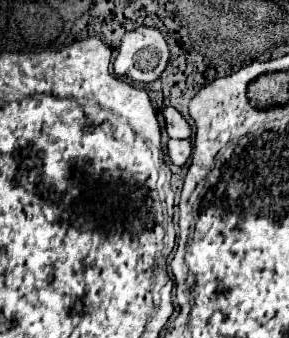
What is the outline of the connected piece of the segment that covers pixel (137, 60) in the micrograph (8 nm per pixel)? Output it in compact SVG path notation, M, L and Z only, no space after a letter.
M139 26L131 32L125 32L125 36L121 38L121 46L113 60L113 70L117 76L125 76L135 84L149 84L161 76L161 72L167 66L167 60L169 60L169 48L161 32L157 28Z

